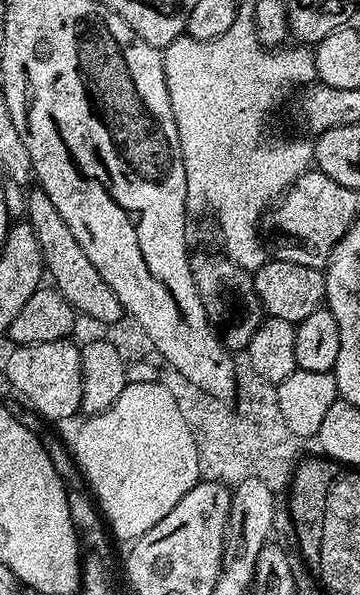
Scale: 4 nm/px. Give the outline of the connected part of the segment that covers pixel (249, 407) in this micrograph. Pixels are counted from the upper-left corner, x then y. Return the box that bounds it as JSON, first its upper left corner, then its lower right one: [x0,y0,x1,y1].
[163,371,303,491]

